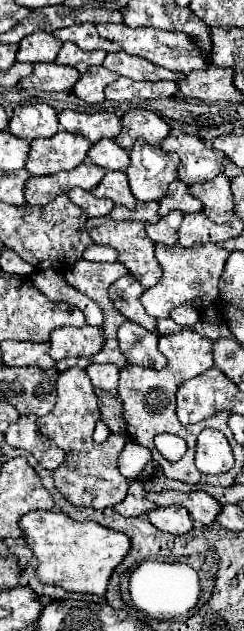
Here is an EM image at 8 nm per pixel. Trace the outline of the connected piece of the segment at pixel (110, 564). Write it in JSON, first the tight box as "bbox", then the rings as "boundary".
{"bbox":[20,511,130,595],"boundary":[[[32,511],[20,519],[28,547],[38,561],[36,575],[42,583],[58,585],[66,591],[104,595],[110,575],[130,551],[130,537],[108,529],[96,521],[76,521],[62,511]]]}

